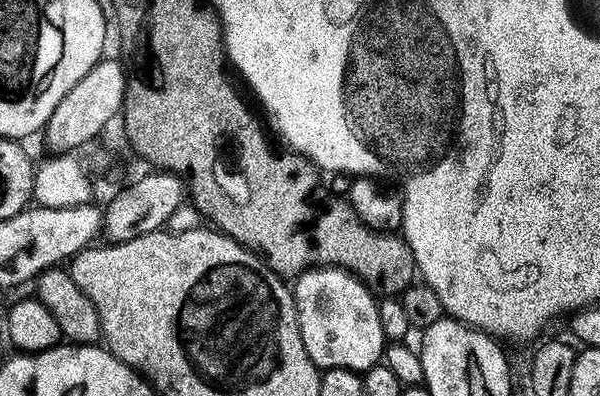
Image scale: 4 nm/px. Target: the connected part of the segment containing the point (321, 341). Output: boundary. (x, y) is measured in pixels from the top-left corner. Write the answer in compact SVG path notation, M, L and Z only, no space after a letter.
M311 266L300 271L295 282L293 295L301 330L301 342L305 342L305 350L316 368L348 368L362 374L384 359L385 324L384 321L383 324L379 321L379 312L375 309L376 297L354 272L338 266Z

